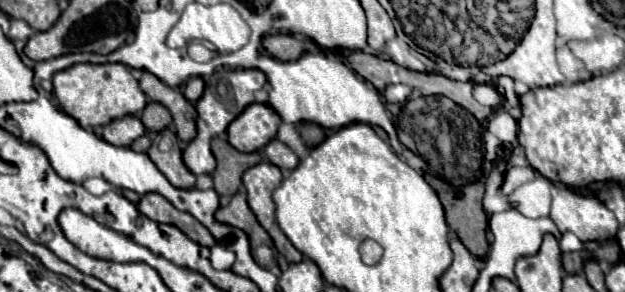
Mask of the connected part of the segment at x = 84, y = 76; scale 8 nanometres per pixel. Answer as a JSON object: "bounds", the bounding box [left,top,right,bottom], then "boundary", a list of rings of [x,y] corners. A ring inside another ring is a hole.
{"bounds":[53,64,147,128],"boundary":[[[75,64],[53,76],[53,94],[63,112],[73,116],[83,128],[105,126],[127,114],[141,114],[147,106],[145,92],[123,64]]]}

